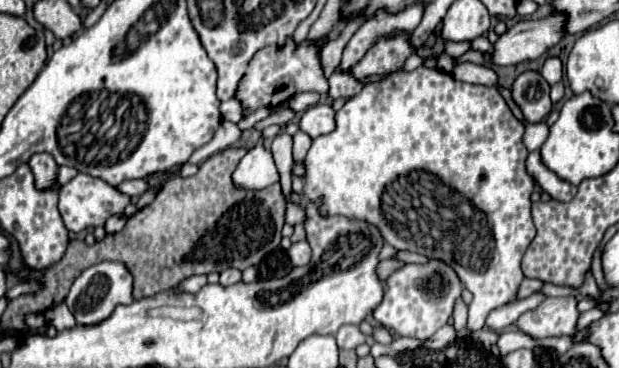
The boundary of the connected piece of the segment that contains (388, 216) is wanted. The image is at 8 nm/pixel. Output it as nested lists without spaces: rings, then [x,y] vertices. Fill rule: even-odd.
[[[417,67],[415,71],[395,71],[395,73],[391,73],[387,79],[383,79],[383,81],[377,81],[377,83],[367,83],[363,89],[361,89],[361,93],[357,93],[351,101],[347,101],[339,111],[335,114],[335,122],[336,128],[333,133],[329,133],[329,135],[323,135],[323,137],[317,137],[317,139],[313,139],[313,145],[311,145],[311,149],[309,149],[309,153],[307,153],[307,157],[305,157],[305,179],[303,179],[303,197],[309,201],[309,203],[317,203],[317,201],[321,201],[321,205],[319,205],[319,211],[321,211],[321,215],[325,215],[325,217],[329,217],[329,215],[345,215],[347,219],[361,219],[361,221],[367,221],[367,223],[373,223],[379,231],[381,231],[381,237],[383,237],[383,241],[385,243],[389,243],[389,245],[393,245],[395,249],[409,249],[409,251],[415,251],[415,253],[421,253],[421,255],[425,255],[425,257],[429,257],[429,259],[441,259],[441,261],[445,261],[447,265],[451,265],[455,271],[457,271],[457,275],[459,275],[459,279],[463,281],[463,285],[473,293],[473,301],[471,301],[471,305],[469,305],[469,329],[471,331],[479,331],[479,329],[483,329],[483,325],[485,325],[485,319],[487,319],[487,315],[489,315],[489,311],[493,311],[493,309],[497,309],[497,307],[503,307],[503,305],[509,305],[509,303],[513,303],[513,301],[517,301],[517,291],[519,291],[519,285],[521,285],[521,281],[525,279],[525,275],[523,275],[523,271],[521,271],[521,257],[523,257],[523,253],[525,253],[525,249],[529,247],[529,243],[531,243],[531,239],[535,237],[535,225],[533,225],[533,219],[531,219],[531,193],[533,193],[533,185],[535,185],[535,181],[529,177],[529,173],[527,173],[527,169],[525,169],[525,159],[527,159],[527,149],[525,149],[525,145],[523,145],[523,133],[525,133],[525,125],[511,113],[511,109],[509,109],[509,105],[505,103],[505,99],[501,97],[501,93],[495,89],[495,87],[485,87],[485,85],[471,85],[471,83],[463,83],[463,81],[455,81],[449,73],[443,73],[443,71],[439,71],[439,69],[427,69],[427,67]]]

